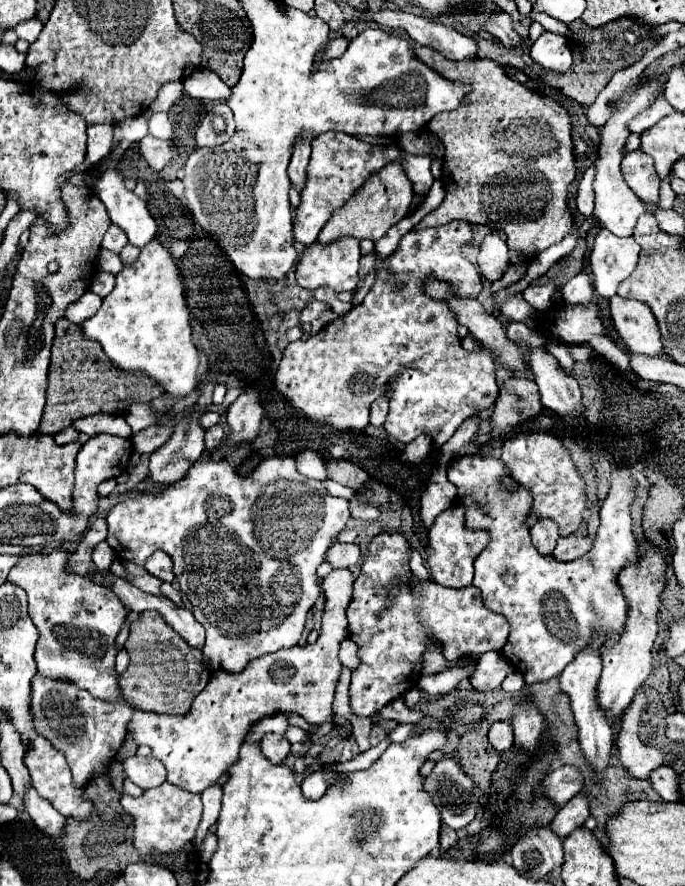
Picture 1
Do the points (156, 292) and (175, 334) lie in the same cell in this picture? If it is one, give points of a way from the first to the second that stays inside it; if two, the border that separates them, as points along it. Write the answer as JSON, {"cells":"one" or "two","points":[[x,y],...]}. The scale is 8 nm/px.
{"cells":"one","points":[[163,312]]}

